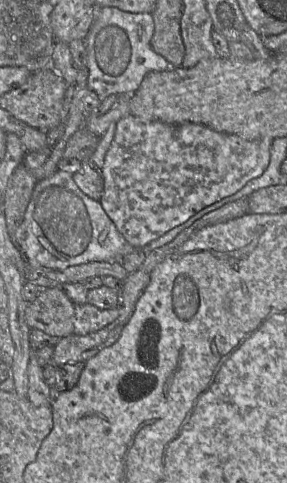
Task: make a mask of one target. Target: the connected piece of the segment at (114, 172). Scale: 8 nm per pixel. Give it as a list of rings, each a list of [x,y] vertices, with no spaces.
[[[128,114],[117,121],[114,138],[105,155],[104,190],[99,201],[125,240],[135,248],[145,248],[203,208],[235,194],[250,180],[261,176],[270,162],[270,147],[270,141],[246,140],[202,124],[171,125],[142,121]]]

